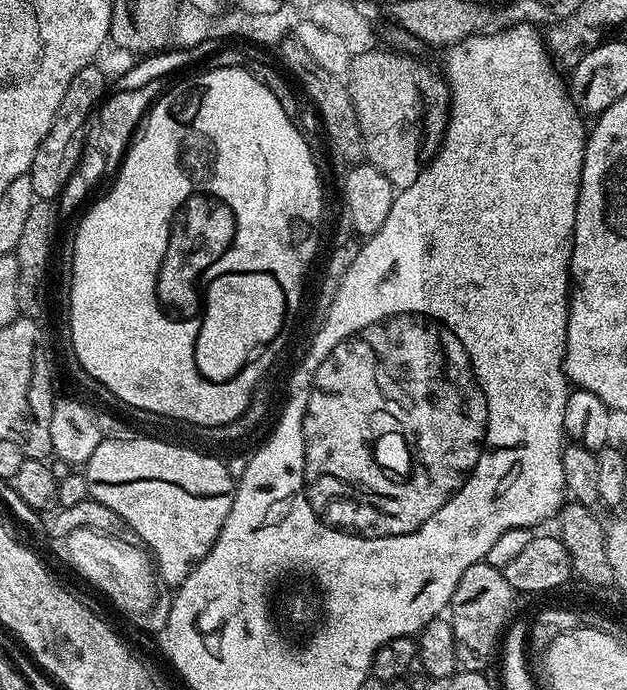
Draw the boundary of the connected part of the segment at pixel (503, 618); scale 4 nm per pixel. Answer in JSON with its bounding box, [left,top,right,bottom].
[450,562,514,673]

